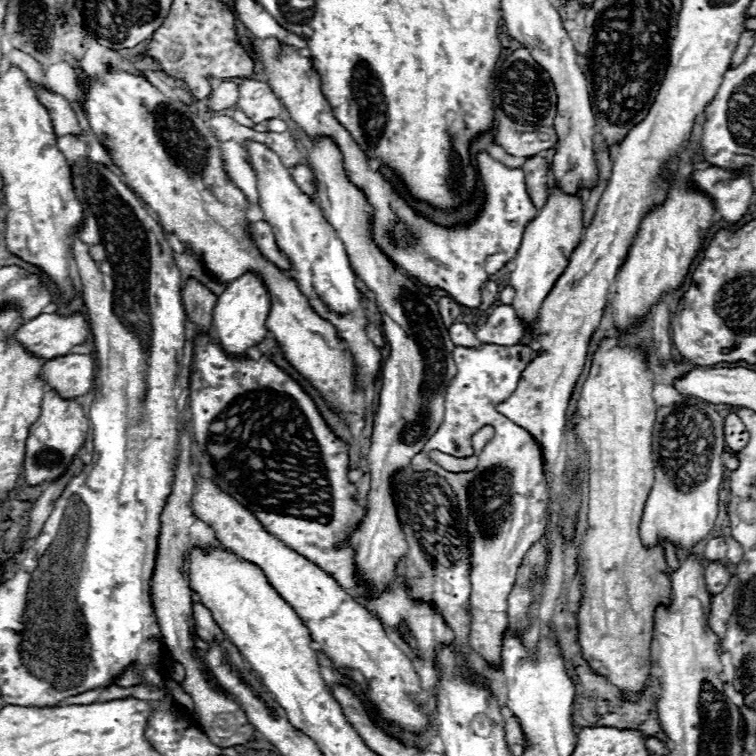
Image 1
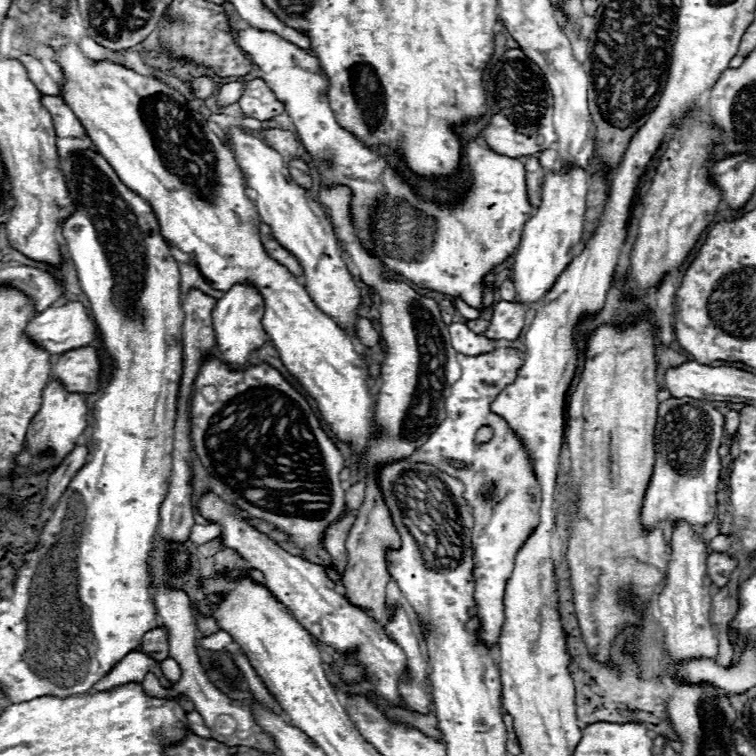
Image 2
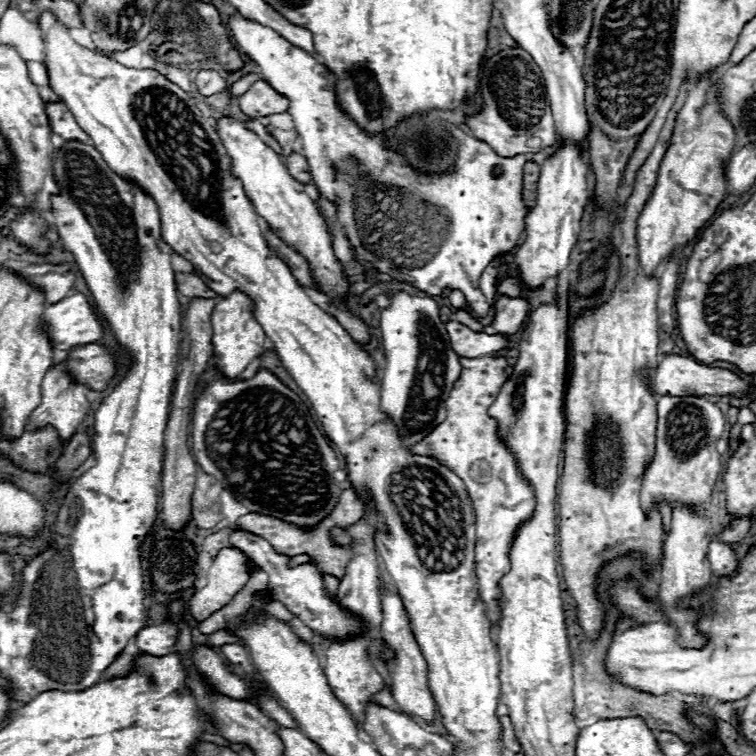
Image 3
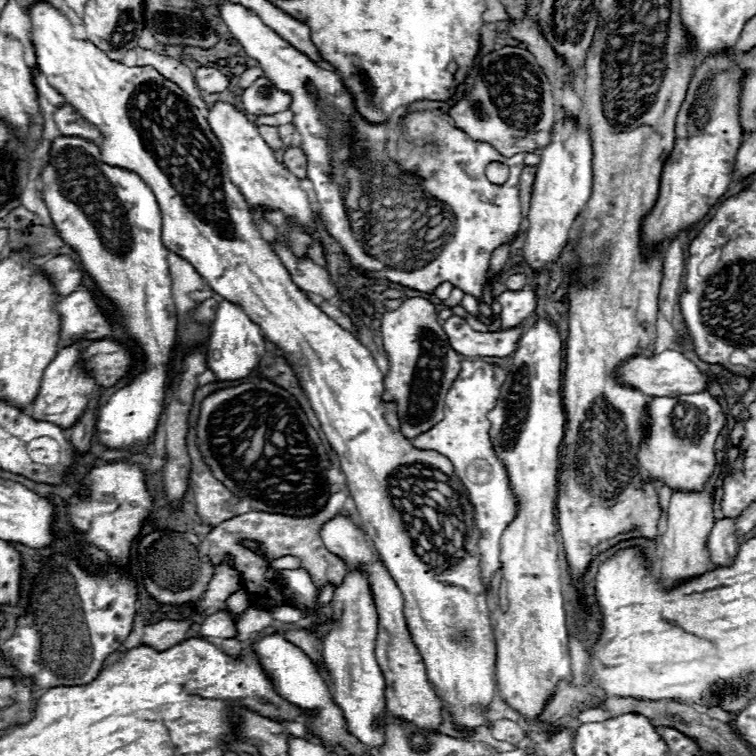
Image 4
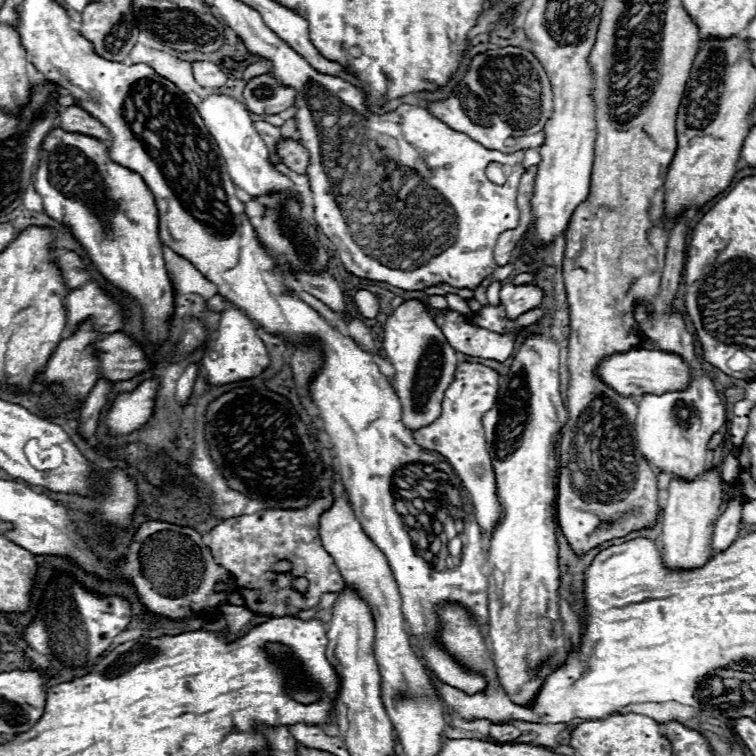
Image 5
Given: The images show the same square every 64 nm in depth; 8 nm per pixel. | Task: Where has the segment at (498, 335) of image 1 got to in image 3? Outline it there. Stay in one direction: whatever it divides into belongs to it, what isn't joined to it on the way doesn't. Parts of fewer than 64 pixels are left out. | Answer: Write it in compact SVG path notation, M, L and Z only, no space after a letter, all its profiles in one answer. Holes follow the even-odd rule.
M500 296L496 300L496 318L492 324L485 326L486 334L516 334L520 326L524 324L528 312L530 312L530 302L528 298L510 298L510 296Z

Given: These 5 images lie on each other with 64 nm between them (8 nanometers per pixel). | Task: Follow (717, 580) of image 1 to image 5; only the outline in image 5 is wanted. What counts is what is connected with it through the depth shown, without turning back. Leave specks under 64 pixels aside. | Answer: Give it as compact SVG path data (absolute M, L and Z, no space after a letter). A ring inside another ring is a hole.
M736 498L726 502L726 508L716 522L716 530L712 536L712 550L724 550L732 544L734 538L738 538L742 506L744 506L744 502L736 500Z

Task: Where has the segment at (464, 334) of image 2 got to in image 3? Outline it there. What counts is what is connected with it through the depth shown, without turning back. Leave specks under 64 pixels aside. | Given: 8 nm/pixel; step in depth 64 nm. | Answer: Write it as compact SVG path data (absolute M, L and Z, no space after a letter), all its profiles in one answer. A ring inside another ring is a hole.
M456 320L446 322L446 332L450 334L450 344L452 344L454 352L464 358L488 356L488 354L506 350L510 346L510 338L504 334L474 332Z

